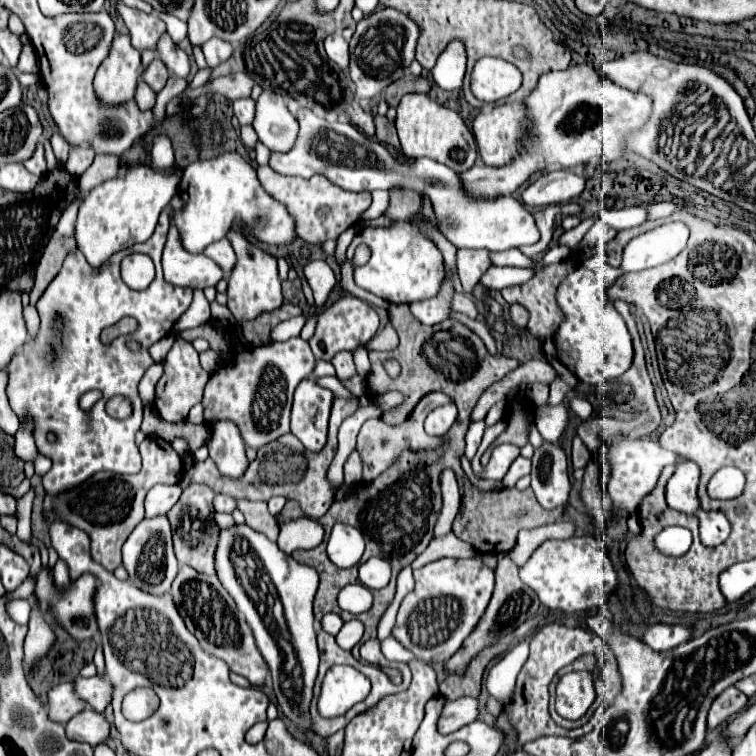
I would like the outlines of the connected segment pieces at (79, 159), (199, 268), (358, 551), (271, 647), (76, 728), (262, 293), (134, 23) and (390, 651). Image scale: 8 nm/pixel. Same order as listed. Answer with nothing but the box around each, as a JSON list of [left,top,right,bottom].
[[64,145,94,175],[162,225,224,289],[327,525,364,567],[214,525,318,731],[66,709,112,747],[228,231,282,321],[118,3,166,51],[382,637,414,661]]

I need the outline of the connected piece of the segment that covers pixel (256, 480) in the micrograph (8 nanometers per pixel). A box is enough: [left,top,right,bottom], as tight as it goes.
[192,397,360,519]

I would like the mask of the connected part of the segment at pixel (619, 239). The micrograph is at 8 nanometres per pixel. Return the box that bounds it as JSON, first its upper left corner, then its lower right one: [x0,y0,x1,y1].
[606,227,640,267]

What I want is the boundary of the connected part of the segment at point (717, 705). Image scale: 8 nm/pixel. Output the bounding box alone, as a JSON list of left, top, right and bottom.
[708,687,748,727]

